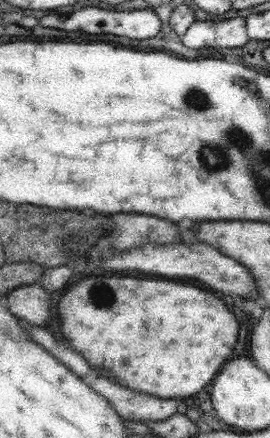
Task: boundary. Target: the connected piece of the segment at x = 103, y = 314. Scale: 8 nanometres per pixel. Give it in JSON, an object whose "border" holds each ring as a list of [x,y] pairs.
{"border":[[[91,277],[79,280],[65,289],[57,303],[61,335],[91,367],[103,369],[105,377],[117,379],[123,387],[149,395],[167,398],[189,398],[211,381],[237,343],[239,323],[235,315],[211,293],[191,285],[131,279],[131,277]]]}

